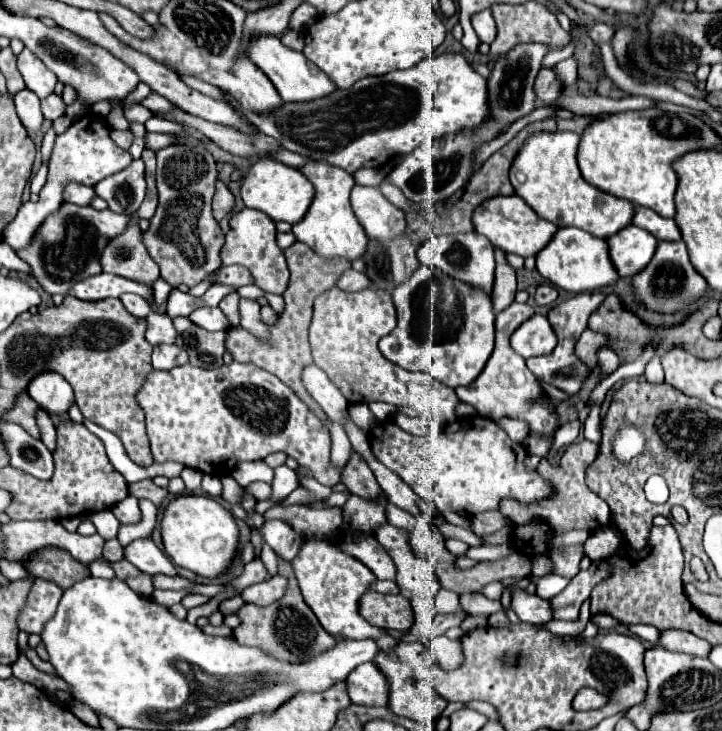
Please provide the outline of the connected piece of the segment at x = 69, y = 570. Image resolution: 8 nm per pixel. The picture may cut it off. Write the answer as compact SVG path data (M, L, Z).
M45 546L31 552L31 556L27 556L25 568L35 578L55 582L63 590L89 576L87 564L77 562L67 550L55 546Z

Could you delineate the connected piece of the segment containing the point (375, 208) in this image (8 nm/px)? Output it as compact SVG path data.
M355 186L351 192L351 206L367 236L373 240L393 240L405 232L405 214L399 212L379 188Z

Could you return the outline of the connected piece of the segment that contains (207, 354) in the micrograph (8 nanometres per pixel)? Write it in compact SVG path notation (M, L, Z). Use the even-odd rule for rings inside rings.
M187 316L173 318L177 330L175 344L189 354L189 362L201 368L219 368L223 366L223 340L225 332L209 332L193 324Z

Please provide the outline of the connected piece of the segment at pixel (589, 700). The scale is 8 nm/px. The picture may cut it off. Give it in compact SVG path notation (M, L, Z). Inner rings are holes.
M581 688L575 698L573 698L573 708L589 710L589 708L599 708L599 704L607 704L611 698L593 690L593 688Z

